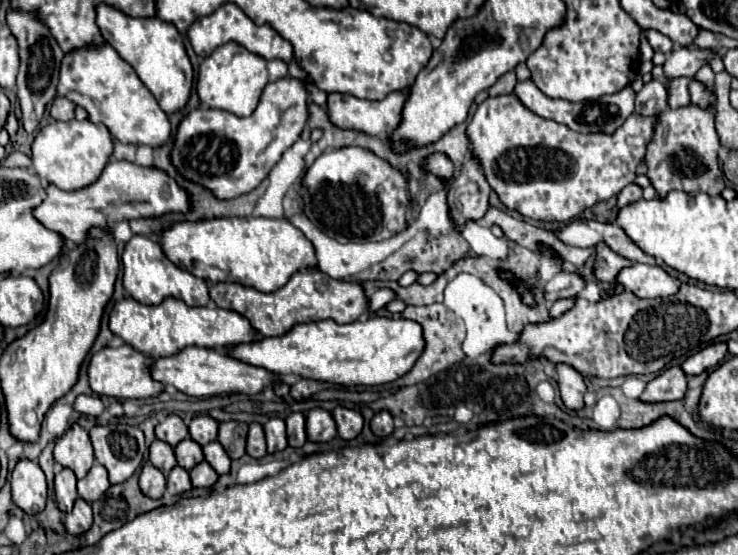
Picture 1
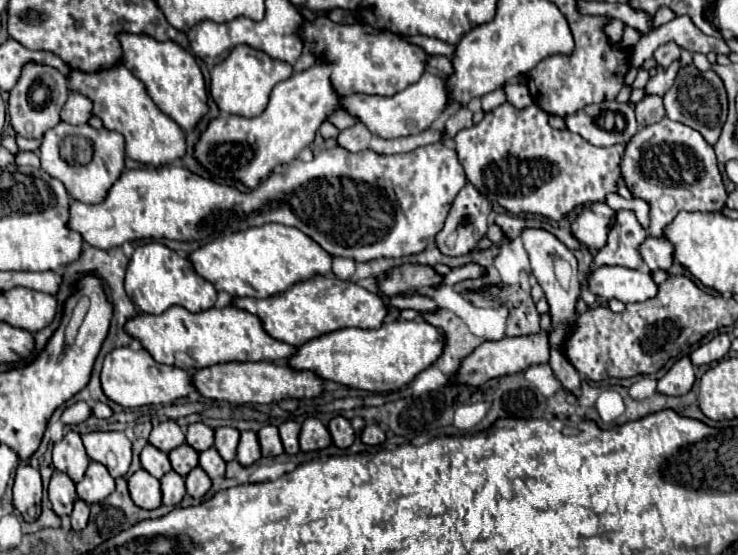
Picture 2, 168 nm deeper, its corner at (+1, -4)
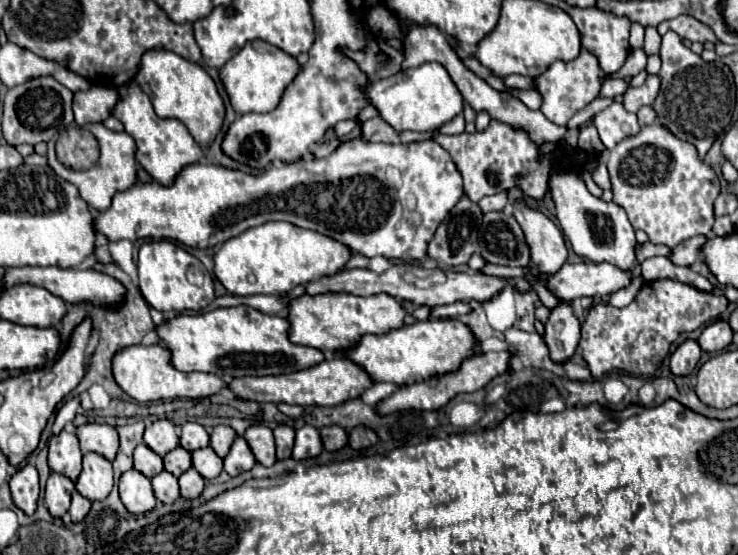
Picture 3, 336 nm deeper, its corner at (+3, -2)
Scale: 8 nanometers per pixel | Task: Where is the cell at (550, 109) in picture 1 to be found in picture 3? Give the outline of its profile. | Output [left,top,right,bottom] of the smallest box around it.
[595,103,641,149]

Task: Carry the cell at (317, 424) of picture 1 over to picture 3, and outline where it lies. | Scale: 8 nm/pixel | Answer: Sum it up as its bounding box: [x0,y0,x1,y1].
[293,425,323,459]

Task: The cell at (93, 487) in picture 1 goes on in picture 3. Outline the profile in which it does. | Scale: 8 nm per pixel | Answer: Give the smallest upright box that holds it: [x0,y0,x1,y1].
[75,453,113,501]

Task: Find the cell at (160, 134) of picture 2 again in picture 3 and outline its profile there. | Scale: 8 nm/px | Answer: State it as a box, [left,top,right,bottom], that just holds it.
[113,81,205,185]

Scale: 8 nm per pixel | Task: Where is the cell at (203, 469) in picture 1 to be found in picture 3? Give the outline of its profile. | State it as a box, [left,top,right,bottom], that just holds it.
[179,467,205,499]

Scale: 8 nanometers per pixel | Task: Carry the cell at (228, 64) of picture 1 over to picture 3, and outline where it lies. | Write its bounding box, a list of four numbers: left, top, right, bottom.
[219,41,299,115]

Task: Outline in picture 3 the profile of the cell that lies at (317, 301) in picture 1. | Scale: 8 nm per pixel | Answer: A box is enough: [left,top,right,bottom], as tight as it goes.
[289,293,407,351]

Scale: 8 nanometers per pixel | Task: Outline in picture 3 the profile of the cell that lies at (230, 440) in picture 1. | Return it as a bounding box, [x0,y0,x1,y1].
[209,425,237,457]

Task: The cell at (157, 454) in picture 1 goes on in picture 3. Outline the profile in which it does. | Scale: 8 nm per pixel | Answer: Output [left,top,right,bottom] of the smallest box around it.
[133,443,163,479]

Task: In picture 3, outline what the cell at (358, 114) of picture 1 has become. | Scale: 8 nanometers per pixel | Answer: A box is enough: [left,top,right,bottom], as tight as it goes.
[367,63,463,131]

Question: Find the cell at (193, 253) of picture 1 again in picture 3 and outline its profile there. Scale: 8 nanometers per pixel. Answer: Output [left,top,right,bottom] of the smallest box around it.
[215,221,351,295]

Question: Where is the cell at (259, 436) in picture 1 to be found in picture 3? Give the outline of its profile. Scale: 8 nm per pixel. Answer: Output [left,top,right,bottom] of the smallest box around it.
[223,437,257,477]

